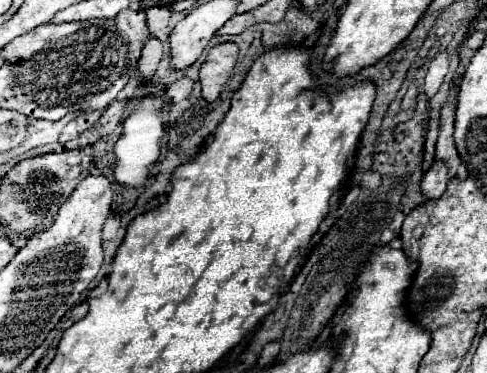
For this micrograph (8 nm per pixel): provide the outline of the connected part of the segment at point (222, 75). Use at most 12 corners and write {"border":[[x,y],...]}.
{"border":[[221,43],[201,65],[207,101],[219,99],[237,63],[239,45]]}

